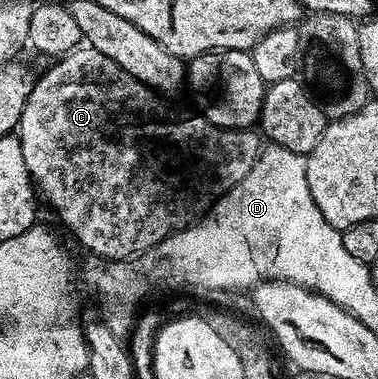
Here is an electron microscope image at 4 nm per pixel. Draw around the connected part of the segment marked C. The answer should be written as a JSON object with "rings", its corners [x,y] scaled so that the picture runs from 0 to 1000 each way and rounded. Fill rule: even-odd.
{"rings":[[[225,116],[183,142],[148,156],[140,174],[106,208],[87,219],[82,253],[69,264],[50,335],[50,361],[61,391],[61,422],[71,433],[71,454],[87,467],[87,488],[103,504],[106,520],[130,530],[135,551],[151,562],[151,575],[238,660],[259,670],[267,686],[339,686],[410,654],[410,644],[429,639],[442,623],[452,623],[468,607],[484,607],[519,586],[556,541],[587,522],[675,433],[675,422],[693,401],[696,375],[677,340],[593,343],[585,332],[563,332],[529,306],[511,311],[444,311],[423,301],[426,280],[413,269],[407,240],[376,216],[360,216],[336,190],[317,185],[302,164],[283,158],[272,137],[246,129]]]}

